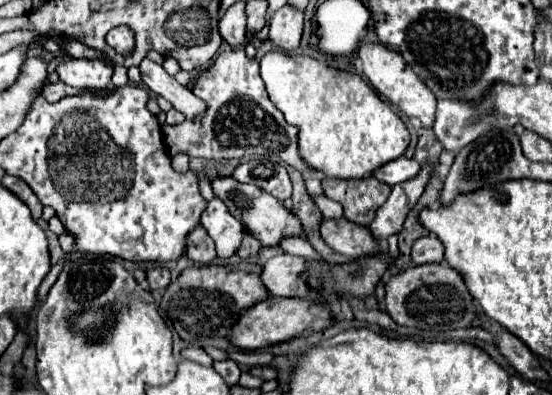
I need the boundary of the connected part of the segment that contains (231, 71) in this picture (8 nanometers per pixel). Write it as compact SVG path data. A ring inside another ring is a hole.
M231 50L217 56L211 68L197 74L193 94L207 102L207 114L195 122L163 126L163 142L171 156L185 152L199 158L243 158L243 156L275 156L301 172L313 172L299 158L297 130L287 124L283 114L271 104L259 74L259 62L249 60L245 50Z

